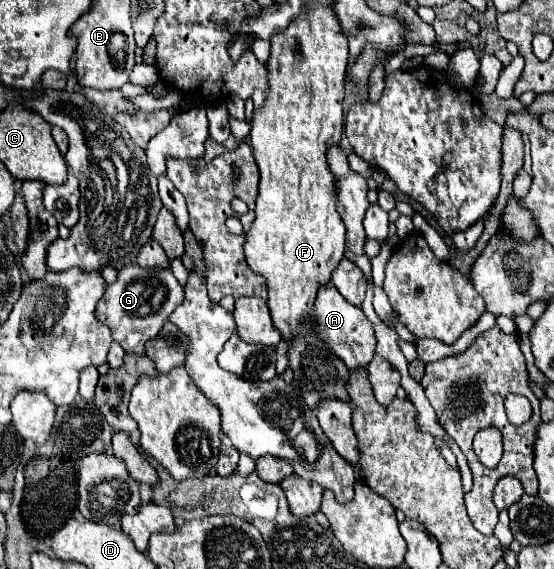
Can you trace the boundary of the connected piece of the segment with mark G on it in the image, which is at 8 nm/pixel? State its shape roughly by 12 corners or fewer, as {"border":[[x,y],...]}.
{"border":[[128,264],[98,304],[98,318],[126,352],[180,304],[170,268]]}

